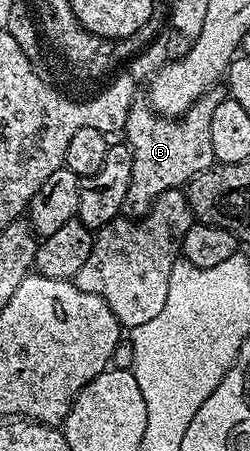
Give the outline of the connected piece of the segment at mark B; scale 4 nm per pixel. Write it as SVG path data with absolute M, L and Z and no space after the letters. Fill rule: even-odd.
M215 86L204 93L185 114L177 118L158 115L145 99L135 99L128 110L124 129L125 143L132 150L132 178L124 205L127 217L141 218L164 190L182 188L193 176L198 176L216 163L212 154L212 114L224 99L221 87Z

